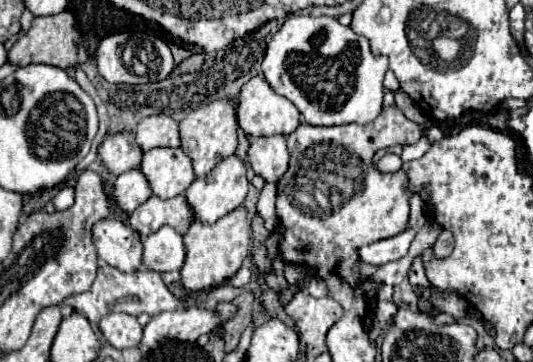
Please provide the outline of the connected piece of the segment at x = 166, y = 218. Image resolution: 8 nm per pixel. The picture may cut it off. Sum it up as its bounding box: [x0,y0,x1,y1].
[129,195,193,237]

